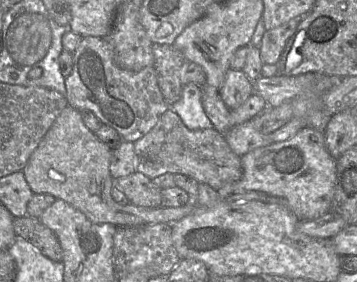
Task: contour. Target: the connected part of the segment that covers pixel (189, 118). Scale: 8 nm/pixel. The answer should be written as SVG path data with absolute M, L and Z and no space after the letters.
M189 83L183 87L180 99L170 106L190 130L212 129L202 105L202 87Z

